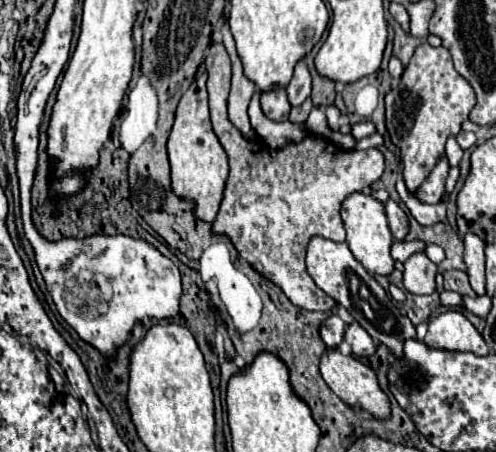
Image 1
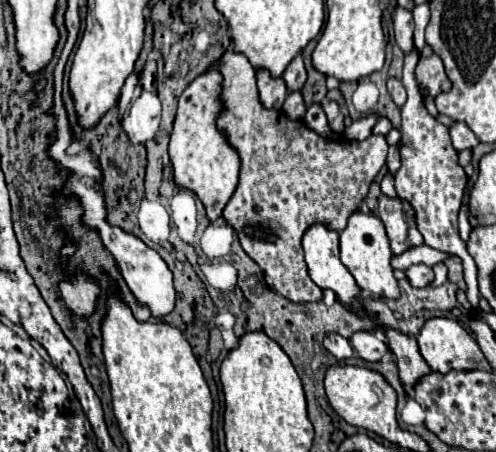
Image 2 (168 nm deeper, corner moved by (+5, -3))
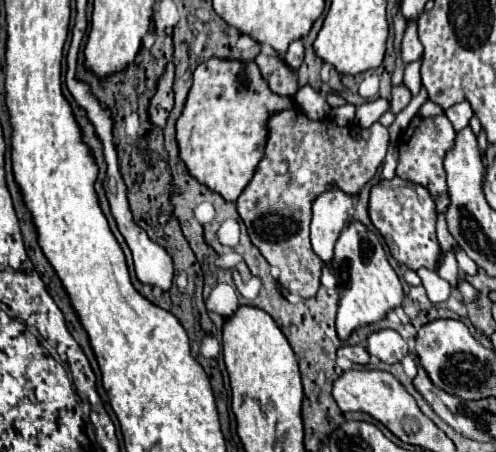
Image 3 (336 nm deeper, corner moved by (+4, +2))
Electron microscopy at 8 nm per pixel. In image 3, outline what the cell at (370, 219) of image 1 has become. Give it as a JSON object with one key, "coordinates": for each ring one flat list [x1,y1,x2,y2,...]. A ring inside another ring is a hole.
{"coordinates":[[351,222,343,228,335,244,333,270,337,278,337,290,341,296,335,318,335,330,341,342,347,342,357,328,383,320,389,310,401,306,403,302,403,284,385,256,381,238,375,232,367,230,361,222]]}

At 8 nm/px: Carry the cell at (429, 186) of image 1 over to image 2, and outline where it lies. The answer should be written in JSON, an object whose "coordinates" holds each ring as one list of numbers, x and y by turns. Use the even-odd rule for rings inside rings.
{"coordinates":[[418,49,412,51,404,59,404,75,402,85,408,91,408,99,402,107,402,141,400,141,400,161,402,167,396,173,396,193,400,199,408,201,416,213,418,231,424,237,424,243,444,251,454,253,464,263,464,281,466,281,466,297,472,309,478,309,478,269,472,261,472,255,466,251,466,243,458,235,458,213,462,205,462,195,466,187,466,173,458,165,458,153,450,143,448,129,438,123,422,105,422,95,418,91,418,83,414,79,414,67,418,63]]}

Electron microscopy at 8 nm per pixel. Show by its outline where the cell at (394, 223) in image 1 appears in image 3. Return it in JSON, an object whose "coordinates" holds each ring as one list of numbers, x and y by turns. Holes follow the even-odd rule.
{"coordinates":[[395,176,391,180,381,180,371,188,369,218,383,236,391,256,413,272,417,272,419,268,439,270,439,266,443,264,443,252,435,234,435,216,437,210,433,208,433,196,421,184,409,184,409,180]]}

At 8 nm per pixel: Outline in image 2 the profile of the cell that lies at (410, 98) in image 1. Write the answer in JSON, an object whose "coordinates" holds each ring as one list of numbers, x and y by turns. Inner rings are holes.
{"coordinates":[[432,53,430,57,420,57,416,65,416,81,422,97,430,97,430,99,452,89,452,81,448,79,444,71,444,63,436,53]]}

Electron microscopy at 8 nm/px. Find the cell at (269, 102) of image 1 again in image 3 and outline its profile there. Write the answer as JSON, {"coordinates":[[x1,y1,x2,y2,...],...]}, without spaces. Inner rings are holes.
{"coordinates":[[259,54,255,58,255,62,261,68,263,78,269,82,269,88,275,94,295,96,295,92,297,92,299,86,297,86,293,70,287,64,283,64,275,54]]}

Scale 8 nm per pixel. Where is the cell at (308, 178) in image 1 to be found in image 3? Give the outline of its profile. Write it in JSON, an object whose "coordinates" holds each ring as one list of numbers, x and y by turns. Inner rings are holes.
{"coordinates":[[285,110,269,120,269,140,265,158,259,162,253,180,237,200,251,242,261,250,271,266,279,270,279,284,291,294,311,298,319,290,323,262,309,242,311,204,333,182,343,192,355,196,383,164,389,132,375,122,369,128,357,124,337,126,331,118,309,120,301,110]]}

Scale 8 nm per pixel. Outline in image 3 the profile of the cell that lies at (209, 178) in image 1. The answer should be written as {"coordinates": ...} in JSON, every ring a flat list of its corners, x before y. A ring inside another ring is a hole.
{"coordinates":[[211,58,197,66,193,78,185,110,177,120,181,160,201,184,219,192,225,200,235,202,265,154,269,118,285,108,295,108,293,98,273,94,251,60,243,64,239,60]]}

